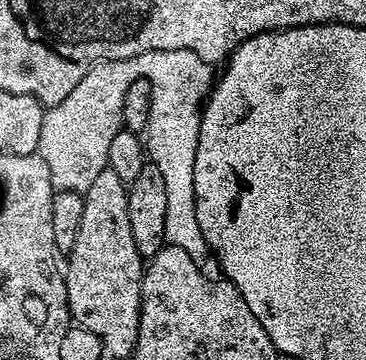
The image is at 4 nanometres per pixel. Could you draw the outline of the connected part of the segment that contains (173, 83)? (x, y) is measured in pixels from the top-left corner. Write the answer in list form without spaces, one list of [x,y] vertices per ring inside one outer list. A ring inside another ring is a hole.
[[[154,49],[150,53],[138,53],[138,57],[106,61],[101,59],[66,93],[66,101],[47,108],[42,121],[41,139],[38,154],[46,161],[46,169],[50,169],[50,181],[56,191],[85,192],[90,189],[90,181],[98,177],[106,169],[110,141],[114,141],[114,133],[122,120],[122,97],[126,97],[126,89],[134,85],[134,81],[145,79],[152,83],[152,104],[150,105],[150,121],[146,132],[146,147],[150,152],[150,161],[158,165],[166,184],[166,233],[164,242],[169,247],[182,249],[190,256],[190,261],[198,265],[198,269],[208,279],[221,278],[220,262],[206,245],[206,237],[202,237],[202,229],[198,225],[196,212],[196,194],[194,193],[194,153],[198,151],[198,133],[200,132],[200,113],[214,86],[213,64],[202,61],[198,53],[190,49]]]

